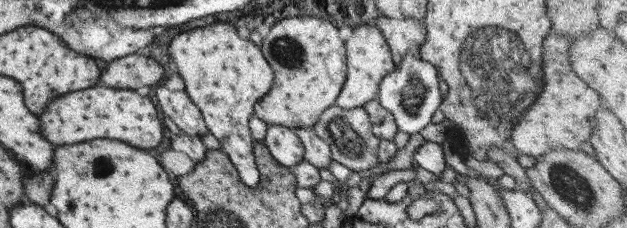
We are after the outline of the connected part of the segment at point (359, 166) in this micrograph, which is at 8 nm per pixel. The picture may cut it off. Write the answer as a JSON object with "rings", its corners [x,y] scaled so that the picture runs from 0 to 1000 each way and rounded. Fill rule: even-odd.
{"rings":[[[531,456],[525,465],[512,504],[496,566],[525,632],[530,697],[550,724],[561,750],[579,750],[598,732],[603,702],[604,610],[589,553],[590,513],[579,469],[565,469],[563,478],[547,478]]]}

